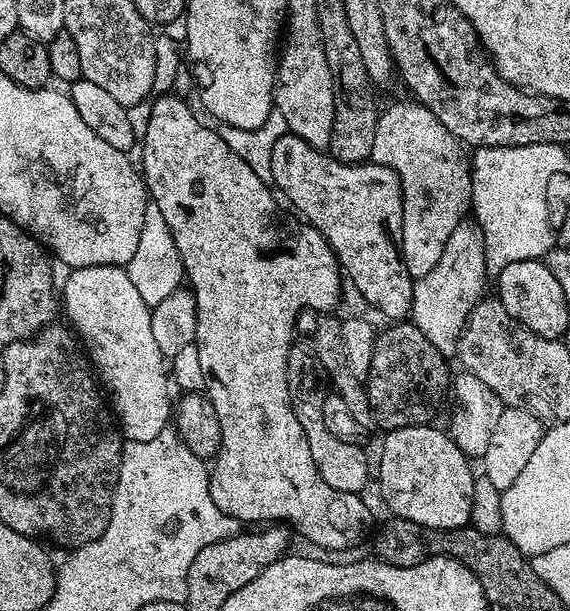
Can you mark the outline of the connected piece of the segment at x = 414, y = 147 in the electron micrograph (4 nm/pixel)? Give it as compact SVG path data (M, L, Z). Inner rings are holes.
M394 102L379 113L370 158L392 168L402 185L404 216L400 245L404 264L415 280L436 268L448 236L471 213L471 159L465 152L463 143L419 102Z

